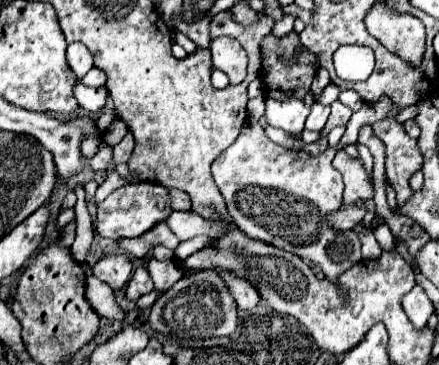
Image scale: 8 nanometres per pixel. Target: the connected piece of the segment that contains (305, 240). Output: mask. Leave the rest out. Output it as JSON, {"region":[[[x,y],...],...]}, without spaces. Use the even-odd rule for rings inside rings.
{"region":[[[384,97],[376,105],[364,103],[346,127],[340,145],[324,149],[320,155],[308,155],[270,141],[258,119],[248,119],[238,139],[212,163],[214,181],[226,199],[234,223],[252,239],[266,241],[302,259],[322,267],[330,281],[336,281],[344,269],[362,261],[360,241],[354,231],[336,233],[328,227],[326,215],[342,207],[342,175],[332,167],[334,155],[346,145],[358,143],[358,129],[364,123],[376,123],[388,117],[392,103]]]}

